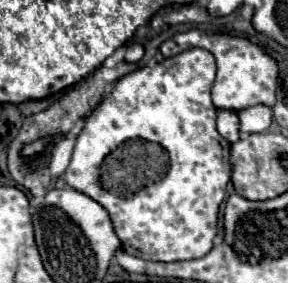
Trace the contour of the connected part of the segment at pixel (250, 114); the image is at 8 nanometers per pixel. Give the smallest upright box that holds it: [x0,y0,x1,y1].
[238,105,272,133]

